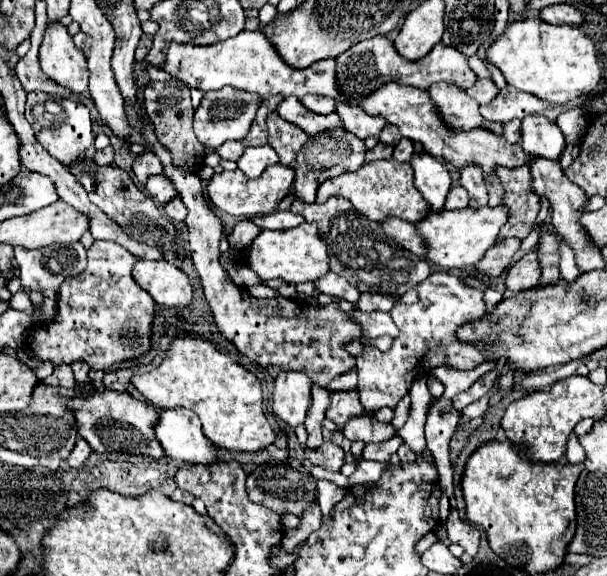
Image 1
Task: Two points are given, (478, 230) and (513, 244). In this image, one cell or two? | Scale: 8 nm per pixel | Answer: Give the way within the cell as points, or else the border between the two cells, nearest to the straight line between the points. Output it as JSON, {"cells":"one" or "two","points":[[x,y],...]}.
{"cells":"two","points":[[472,271],[473,267],[475,267],[475,265],[480,260],[483,260],[485,258],[486,252],[490,248],[493,248],[495,245],[498,244]]}

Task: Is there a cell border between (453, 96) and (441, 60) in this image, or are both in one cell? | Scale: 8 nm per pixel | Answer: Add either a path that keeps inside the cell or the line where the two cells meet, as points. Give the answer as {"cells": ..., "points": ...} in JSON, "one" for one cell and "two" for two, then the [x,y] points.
{"cells":"two","points":[[428,90],[430,89],[430,86],[436,85],[438,82],[453,82],[453,85],[458,85],[461,89],[464,89],[466,91]]}

